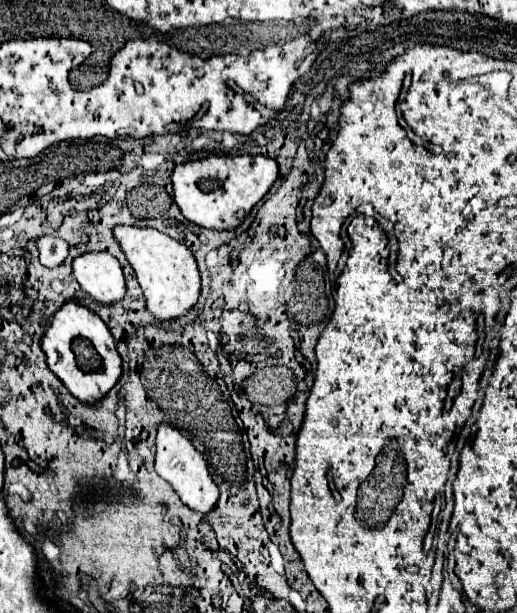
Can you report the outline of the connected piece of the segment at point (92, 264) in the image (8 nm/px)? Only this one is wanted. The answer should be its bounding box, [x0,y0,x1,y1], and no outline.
[73,252,125,304]

